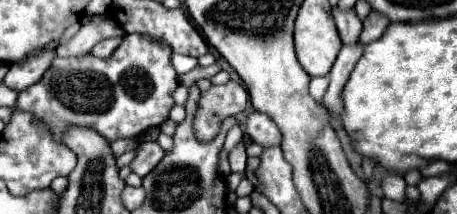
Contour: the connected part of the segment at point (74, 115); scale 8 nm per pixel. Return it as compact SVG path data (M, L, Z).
M132 33L124 37L114 55L108 59L98 59L94 55L70 57L70 59L56 57L52 61L52 67L44 73L44 77L36 85L30 85L28 89L20 91L16 109L32 111L38 119L42 119L48 125L56 141L60 139L60 133L68 123L88 125L96 129L100 135L106 135L108 141L114 141L120 137L138 137L150 127L158 127L164 119L168 119L168 111L174 105L170 93L178 87L178 81L176 81L178 75L170 63L170 55L172 55L172 49L166 43L152 41L150 37L144 39L140 34Z

